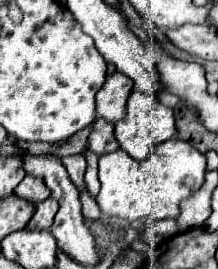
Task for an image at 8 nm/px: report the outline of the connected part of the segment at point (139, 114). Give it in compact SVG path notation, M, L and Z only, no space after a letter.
M131 92L127 100L127 114L123 120L115 122L115 138L121 144L121 148L133 156L135 160L145 160L153 146L171 140L177 134L175 130L175 120L173 120L173 110L163 106L155 96L149 96L145 92Z

